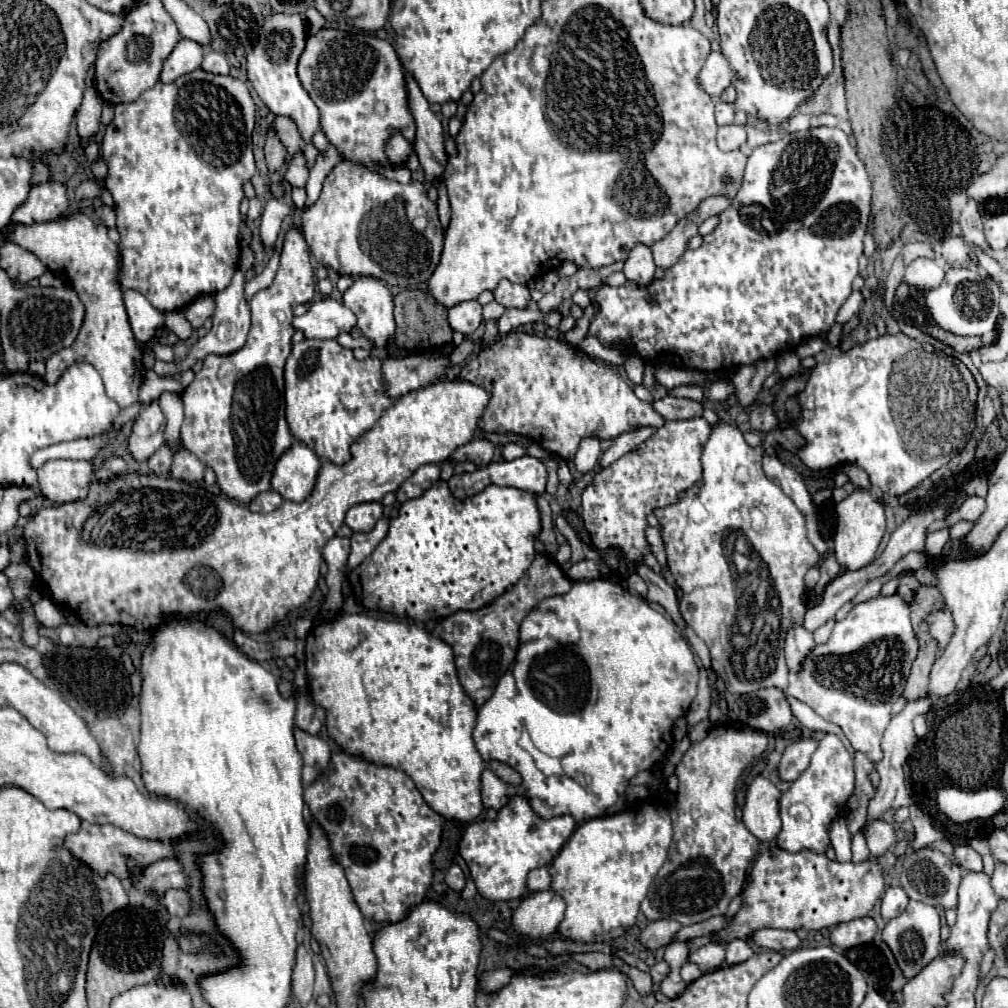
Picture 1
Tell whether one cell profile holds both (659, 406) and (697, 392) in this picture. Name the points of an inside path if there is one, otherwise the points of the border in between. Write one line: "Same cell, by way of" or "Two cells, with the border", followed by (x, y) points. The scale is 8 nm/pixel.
Two cells, with the border (668, 394), (673, 397), (692, 399), (695, 401), (703, 402)

